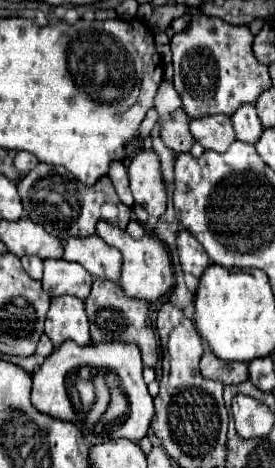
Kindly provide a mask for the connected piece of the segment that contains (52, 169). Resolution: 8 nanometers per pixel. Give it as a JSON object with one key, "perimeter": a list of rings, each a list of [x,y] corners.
{"perimeter":[[[40,162],[18,182],[18,194],[22,198],[26,216],[60,242],[66,242],[76,234],[92,236],[98,220],[106,220],[118,228],[126,228],[130,222],[130,208],[120,202],[108,176],[102,176],[94,186],[82,186],[76,184],[76,178],[66,168]]]}

